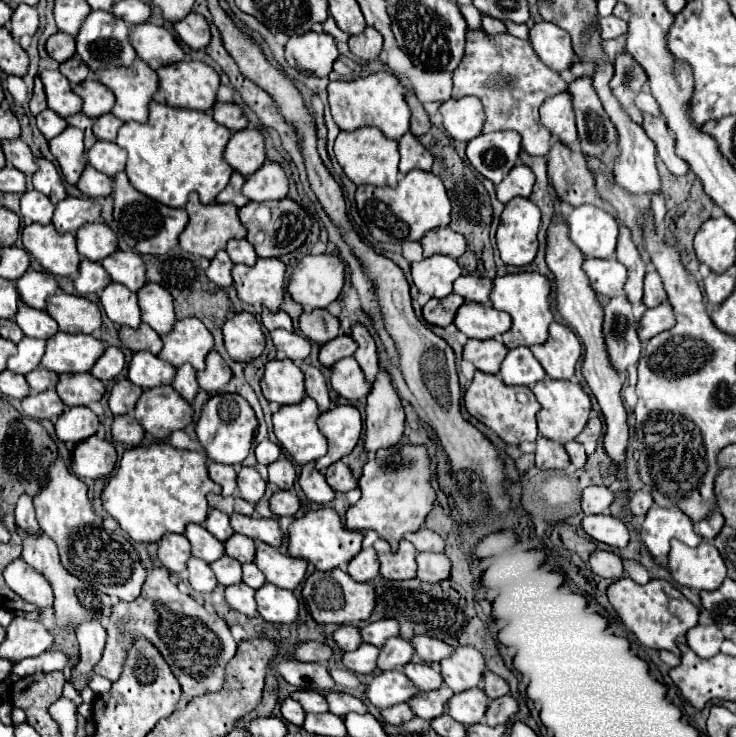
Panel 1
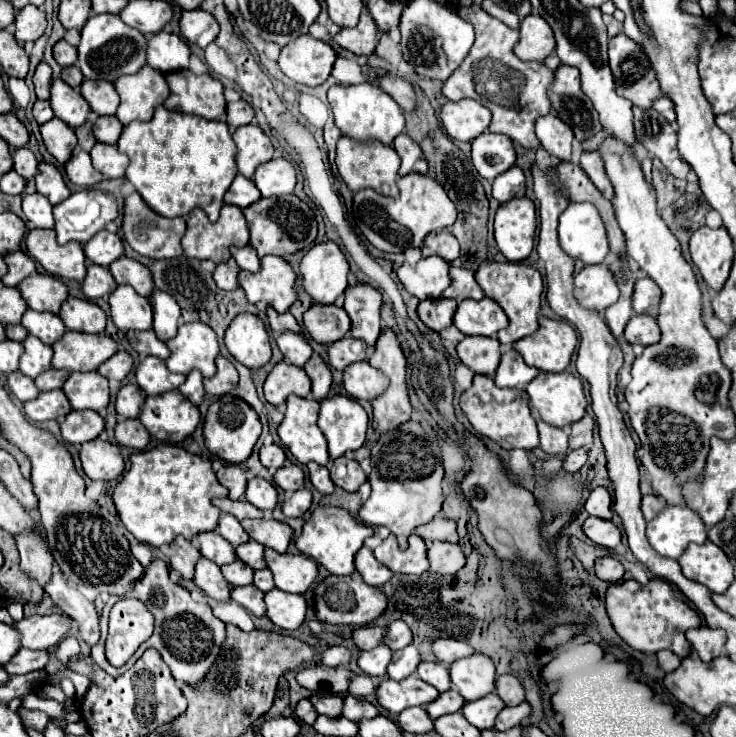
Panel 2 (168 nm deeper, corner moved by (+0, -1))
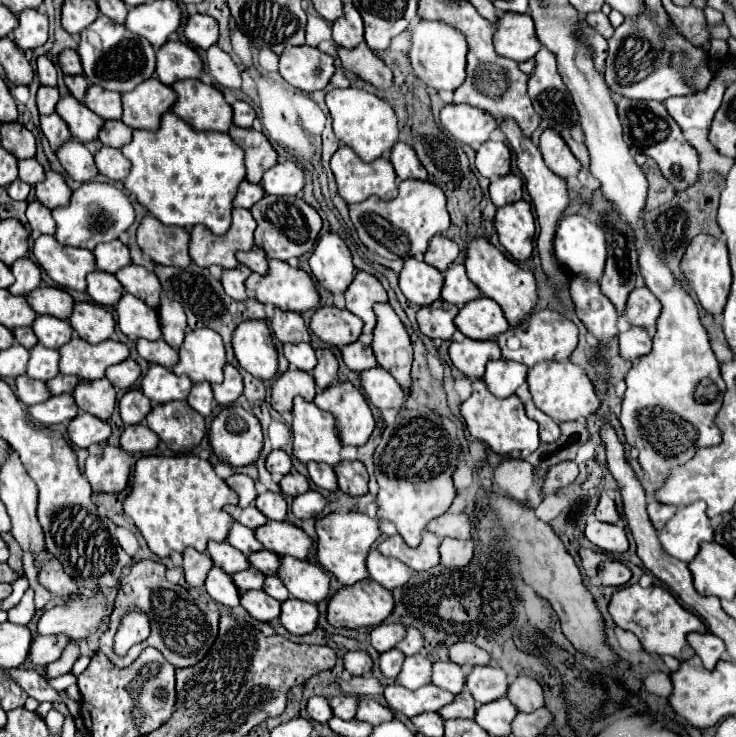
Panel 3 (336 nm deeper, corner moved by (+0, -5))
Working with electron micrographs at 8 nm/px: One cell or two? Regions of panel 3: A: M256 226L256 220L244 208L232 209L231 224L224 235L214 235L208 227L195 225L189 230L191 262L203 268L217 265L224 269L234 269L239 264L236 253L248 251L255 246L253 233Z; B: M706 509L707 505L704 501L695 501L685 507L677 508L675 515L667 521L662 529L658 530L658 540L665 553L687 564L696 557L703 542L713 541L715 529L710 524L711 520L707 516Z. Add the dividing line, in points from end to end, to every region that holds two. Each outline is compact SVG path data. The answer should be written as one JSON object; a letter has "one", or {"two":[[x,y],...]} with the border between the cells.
{"A":"one","B":"one"}

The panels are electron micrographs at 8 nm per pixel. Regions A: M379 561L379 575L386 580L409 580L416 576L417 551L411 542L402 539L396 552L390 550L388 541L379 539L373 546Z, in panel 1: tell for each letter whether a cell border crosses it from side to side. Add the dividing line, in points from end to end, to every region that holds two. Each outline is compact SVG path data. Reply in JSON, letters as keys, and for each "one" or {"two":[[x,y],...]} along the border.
{"A":"one"}

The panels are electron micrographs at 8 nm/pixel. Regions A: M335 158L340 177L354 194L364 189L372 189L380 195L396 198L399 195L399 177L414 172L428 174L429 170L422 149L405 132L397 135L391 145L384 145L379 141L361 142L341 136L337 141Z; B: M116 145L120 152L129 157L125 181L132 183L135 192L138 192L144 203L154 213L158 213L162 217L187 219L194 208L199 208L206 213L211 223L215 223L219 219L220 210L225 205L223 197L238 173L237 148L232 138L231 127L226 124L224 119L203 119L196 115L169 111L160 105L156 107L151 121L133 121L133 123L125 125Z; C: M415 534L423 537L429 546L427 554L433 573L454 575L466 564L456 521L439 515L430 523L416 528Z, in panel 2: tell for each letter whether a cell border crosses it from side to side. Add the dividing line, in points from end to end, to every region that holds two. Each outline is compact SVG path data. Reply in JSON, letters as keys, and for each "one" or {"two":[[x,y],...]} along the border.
{"A":{"two":[[391,145],[400,159],[397,170],[399,176]]},"B":"one","C":{"two":[[459,542],[436,539],[428,545]]}}

